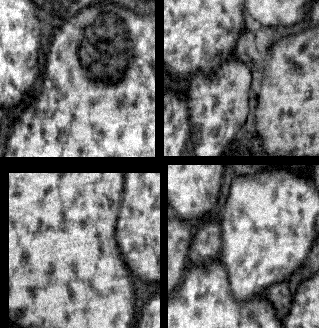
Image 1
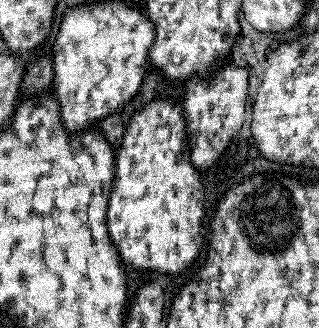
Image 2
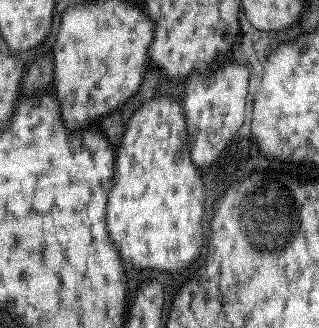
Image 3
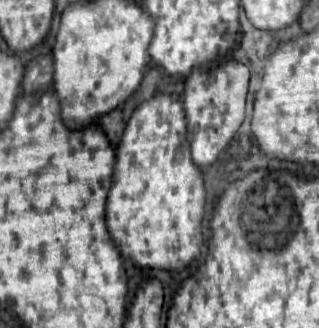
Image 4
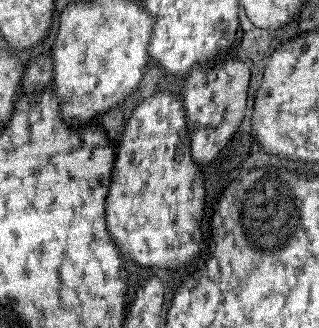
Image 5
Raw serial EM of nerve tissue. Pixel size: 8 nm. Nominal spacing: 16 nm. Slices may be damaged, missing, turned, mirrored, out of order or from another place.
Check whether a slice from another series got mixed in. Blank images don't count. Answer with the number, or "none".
none

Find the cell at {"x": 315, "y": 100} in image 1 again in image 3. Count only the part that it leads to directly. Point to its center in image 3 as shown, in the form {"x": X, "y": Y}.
{"x": 301, "y": 116}

